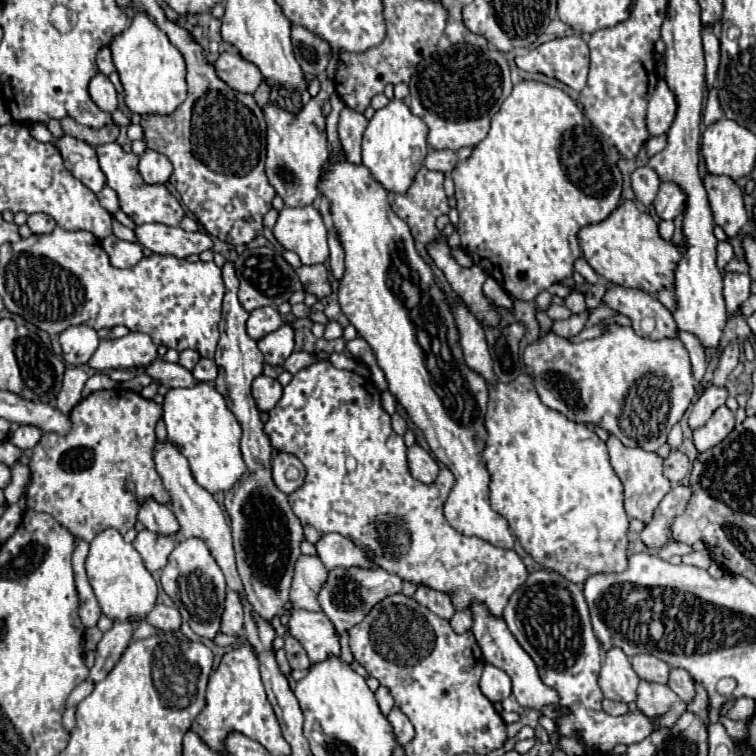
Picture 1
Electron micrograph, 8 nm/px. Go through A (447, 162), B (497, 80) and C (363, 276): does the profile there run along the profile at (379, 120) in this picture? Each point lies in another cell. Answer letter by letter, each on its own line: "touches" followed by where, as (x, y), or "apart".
A: touches (426, 156)
B: touches (420, 119)
C: touches (374, 177)

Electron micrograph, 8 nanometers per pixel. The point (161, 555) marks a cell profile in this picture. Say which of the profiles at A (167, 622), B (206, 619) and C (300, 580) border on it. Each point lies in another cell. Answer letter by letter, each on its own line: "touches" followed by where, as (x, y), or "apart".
A: apart
B: touches (170, 554)
C: apart

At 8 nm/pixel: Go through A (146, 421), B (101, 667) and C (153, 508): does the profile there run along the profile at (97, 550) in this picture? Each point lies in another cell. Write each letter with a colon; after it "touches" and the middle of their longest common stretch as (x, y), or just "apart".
A: touches (105, 529)
B: touches (125, 621)
C: apart

